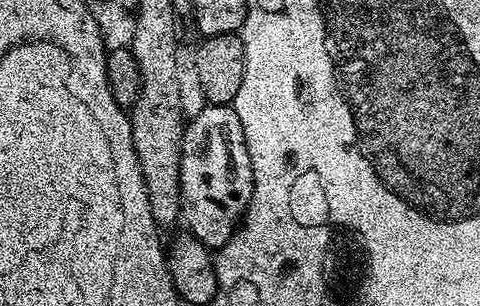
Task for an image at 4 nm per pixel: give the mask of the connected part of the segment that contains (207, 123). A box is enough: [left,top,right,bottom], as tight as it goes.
[181,105,253,248]

